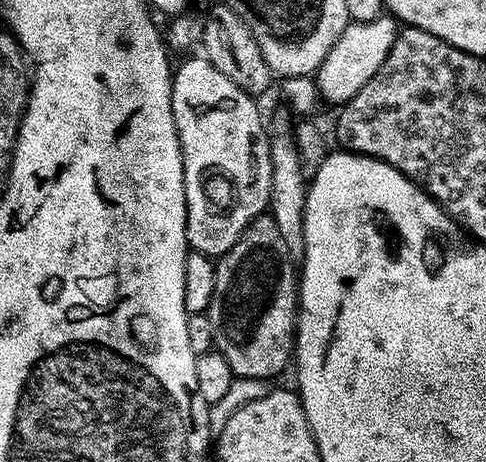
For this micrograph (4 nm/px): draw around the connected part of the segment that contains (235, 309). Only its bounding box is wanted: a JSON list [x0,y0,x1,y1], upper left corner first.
[206,213,298,380]

